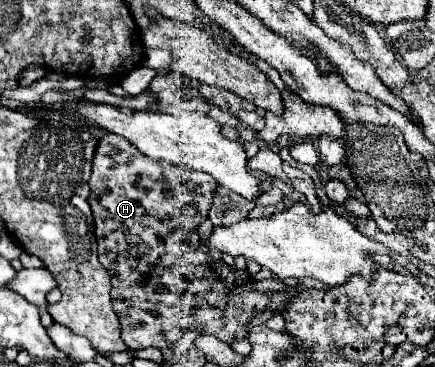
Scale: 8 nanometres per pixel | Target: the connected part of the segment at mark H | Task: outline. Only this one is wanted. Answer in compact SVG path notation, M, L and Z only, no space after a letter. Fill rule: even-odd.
M107 133L99 141L89 179L89 205L95 219L99 263L111 273L111 303L121 323L121 337L129 349L173 347L191 327L197 327L203 335L213 335L223 343L233 343L249 337L247 323L267 307L269 291L251 287L249 275L239 269L231 271L229 265L215 263L207 253L191 251L187 245L187 235L207 219L213 187L217 187L217 183L211 175L149 159L121 135Z

